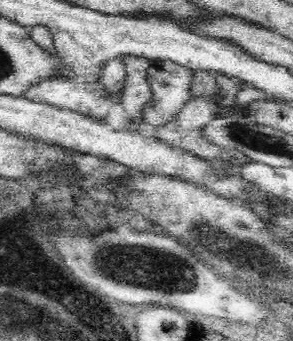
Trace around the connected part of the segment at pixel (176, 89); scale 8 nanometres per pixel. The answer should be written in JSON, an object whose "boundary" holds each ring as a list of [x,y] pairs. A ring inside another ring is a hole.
{"boundary":[[[150,60],[150,68],[146,73],[153,95],[143,107],[142,119],[157,128],[171,124],[192,98],[194,70],[169,60]]]}

